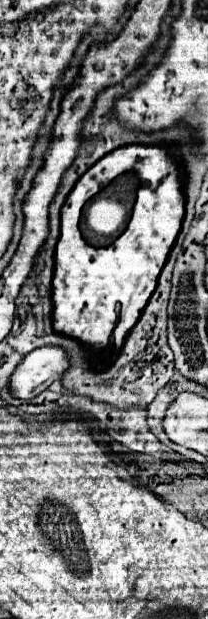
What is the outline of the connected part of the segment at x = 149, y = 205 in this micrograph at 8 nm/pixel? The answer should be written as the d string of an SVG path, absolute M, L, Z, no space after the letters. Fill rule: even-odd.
M131 143L117 147L105 159L99 159L75 185L65 201L61 215L61 237L55 251L55 275L53 275L53 317L55 327L63 335L73 335L87 343L101 361L95 367L107 367L125 335L137 323L145 303L157 287L159 273L165 259L181 231L185 217L185 173L171 145L141 145ZM115 177L127 179L127 189L137 189L135 205L125 231L107 247L93 247L85 241L79 221L81 211L89 197L95 197Z

